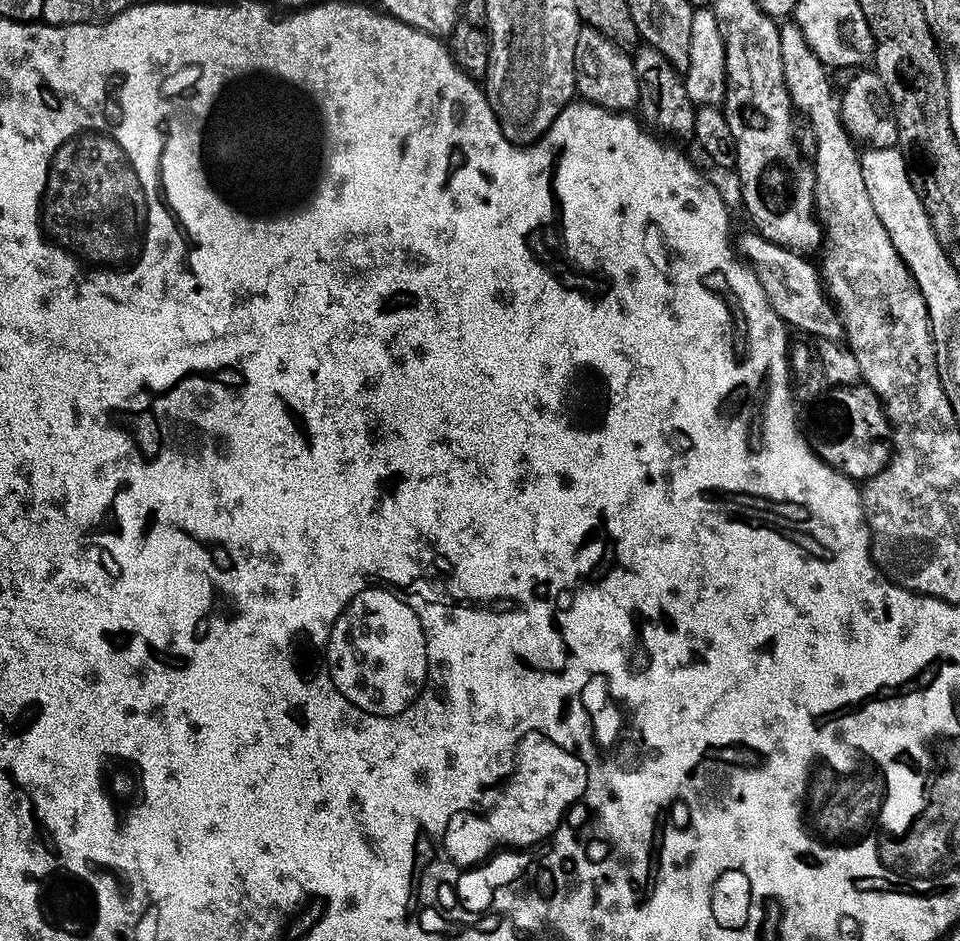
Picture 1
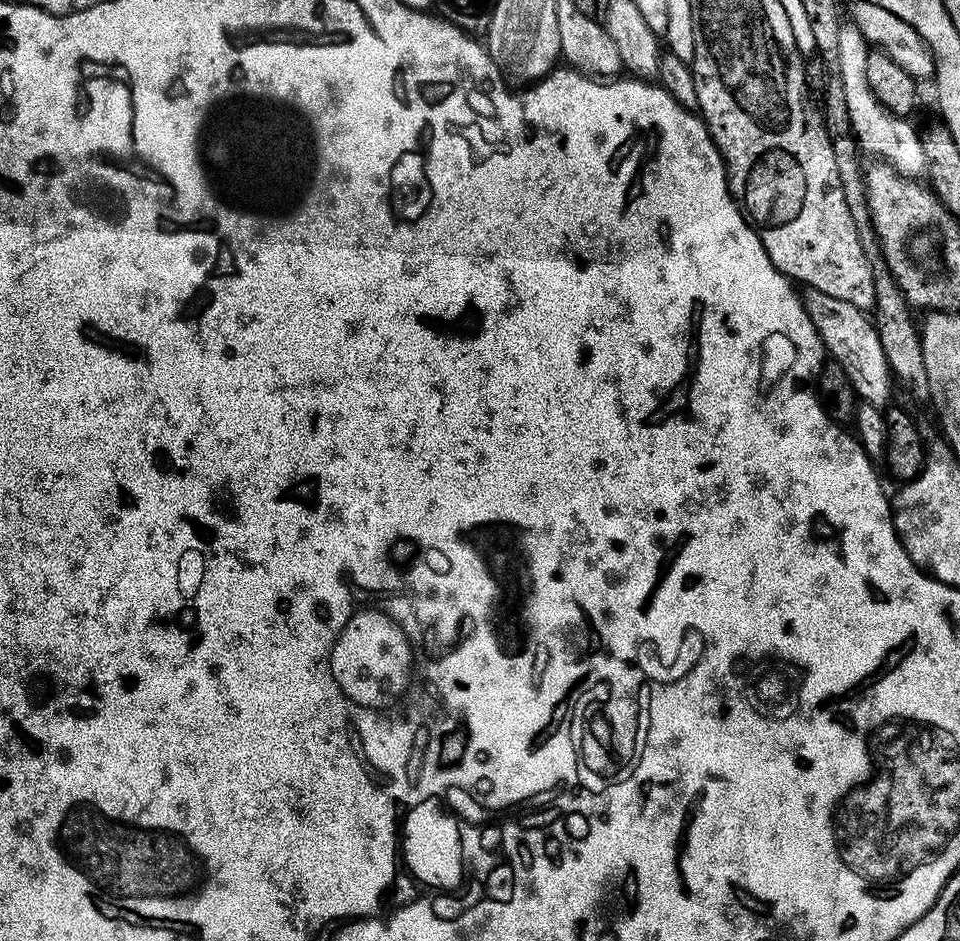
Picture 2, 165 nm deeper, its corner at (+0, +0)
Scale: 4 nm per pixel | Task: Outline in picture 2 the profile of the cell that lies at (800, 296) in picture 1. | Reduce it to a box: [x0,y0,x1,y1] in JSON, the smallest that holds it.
[802,288,894,409]

